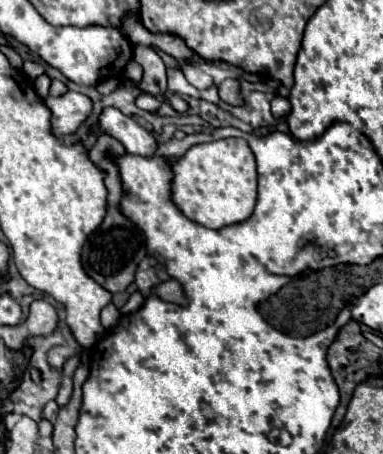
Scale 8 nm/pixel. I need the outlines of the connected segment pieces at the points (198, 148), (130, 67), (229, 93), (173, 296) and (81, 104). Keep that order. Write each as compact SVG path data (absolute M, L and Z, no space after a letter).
M243 138L195 144L179 160L169 160L169 168L173 170L171 202L189 220L207 228L223 228L251 216L257 202L257 168Z
M131 60L129 64L127 64L127 68L125 68L125 74L123 74L125 78L129 78L131 82L139 82L141 80L141 76L143 76L143 68L135 62L135 60Z
M227 78L219 84L219 96L221 100L229 102L229 104L241 104L241 96L239 96L239 82L233 78Z
M167 280L167 282L161 282L157 286L153 286L151 290L155 296L159 296L161 300L165 302L173 302L177 306L185 306L187 300L185 300L185 294L181 292L181 284L177 284L177 280Z
M65 92L59 98L47 96L45 106L51 110L51 126L57 136L75 132L91 114L91 100L79 92Z

